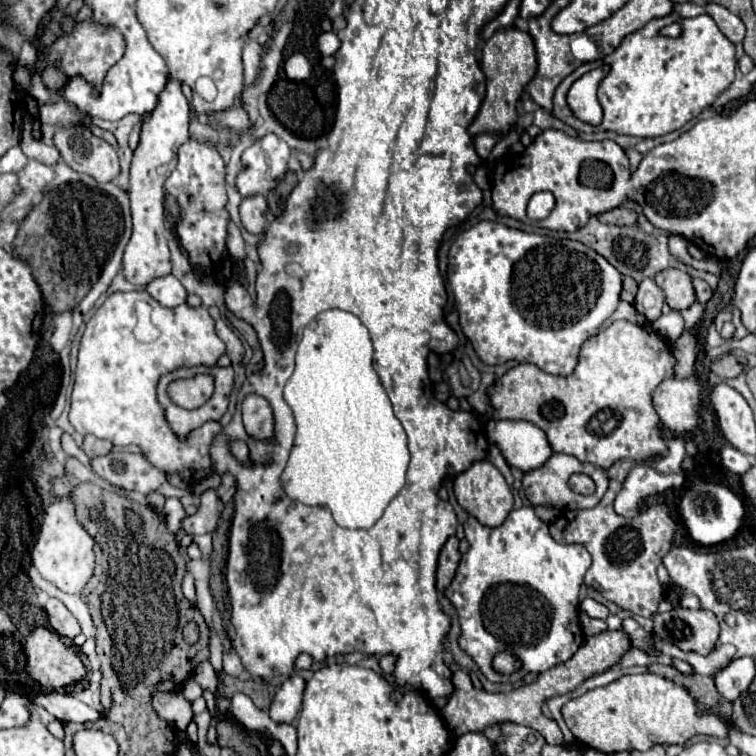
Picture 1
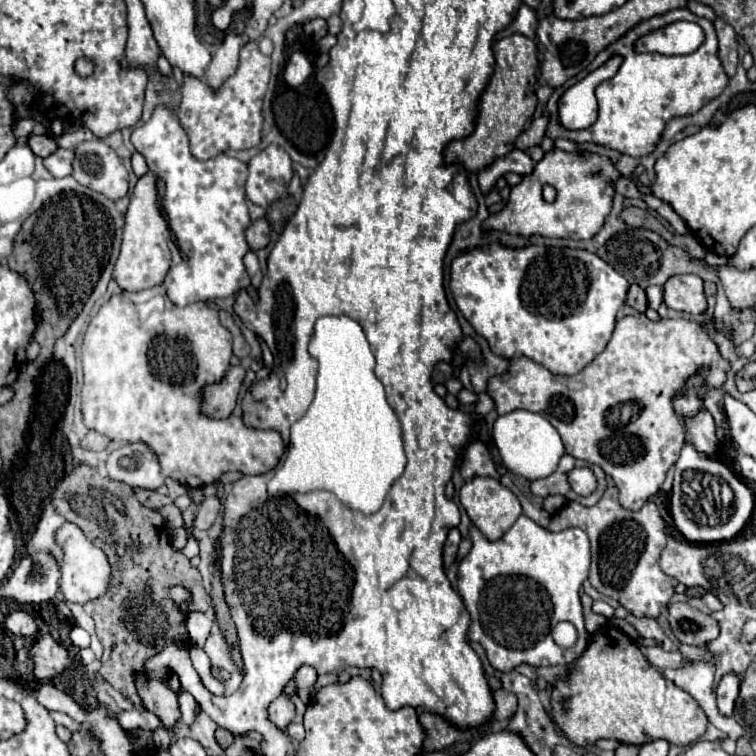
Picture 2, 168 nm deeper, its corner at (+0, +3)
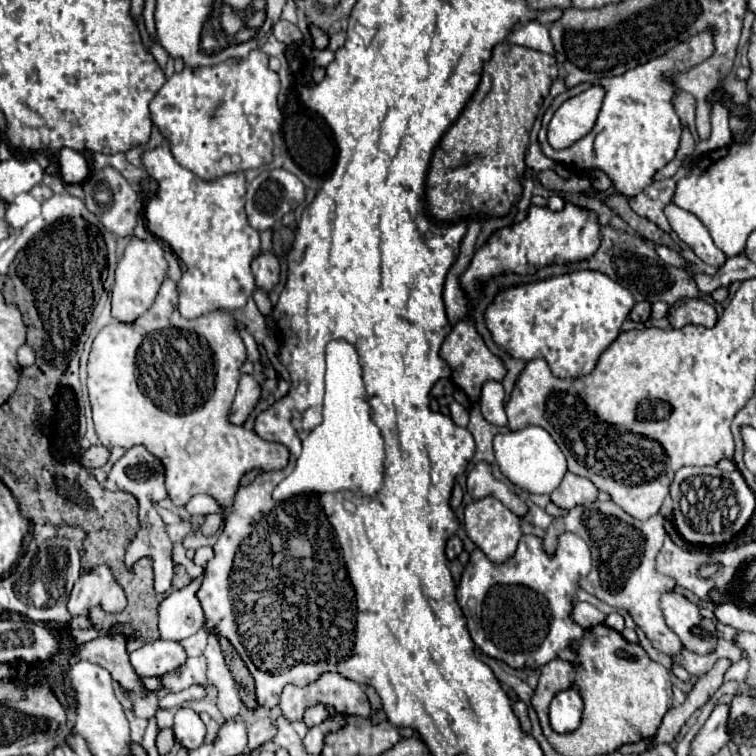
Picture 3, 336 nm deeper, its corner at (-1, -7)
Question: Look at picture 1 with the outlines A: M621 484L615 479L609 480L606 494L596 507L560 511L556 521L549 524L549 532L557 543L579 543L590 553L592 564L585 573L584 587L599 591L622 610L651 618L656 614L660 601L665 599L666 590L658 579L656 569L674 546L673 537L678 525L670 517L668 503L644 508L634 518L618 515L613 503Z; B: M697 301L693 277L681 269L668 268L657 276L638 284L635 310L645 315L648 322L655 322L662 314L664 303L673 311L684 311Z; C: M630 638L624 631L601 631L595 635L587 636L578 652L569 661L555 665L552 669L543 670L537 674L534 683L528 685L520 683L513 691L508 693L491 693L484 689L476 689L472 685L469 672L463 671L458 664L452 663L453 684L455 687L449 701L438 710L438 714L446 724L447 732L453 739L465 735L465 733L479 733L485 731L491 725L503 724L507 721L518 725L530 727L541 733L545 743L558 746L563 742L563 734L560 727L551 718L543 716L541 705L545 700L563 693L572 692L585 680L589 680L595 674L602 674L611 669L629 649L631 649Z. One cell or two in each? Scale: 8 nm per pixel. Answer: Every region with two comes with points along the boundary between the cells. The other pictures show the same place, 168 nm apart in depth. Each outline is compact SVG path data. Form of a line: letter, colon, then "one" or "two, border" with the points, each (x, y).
A: one
B: two, border (653, 278), (653, 281), (663, 292), (665, 302)
C: one

